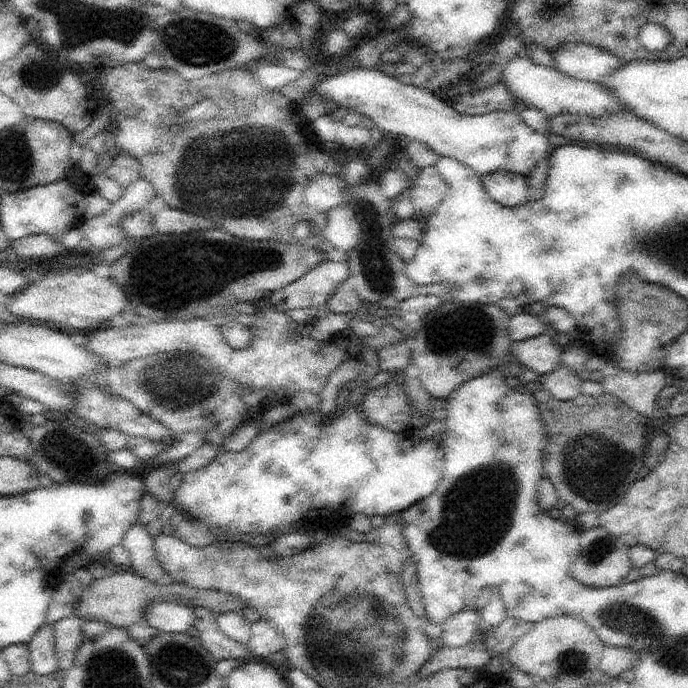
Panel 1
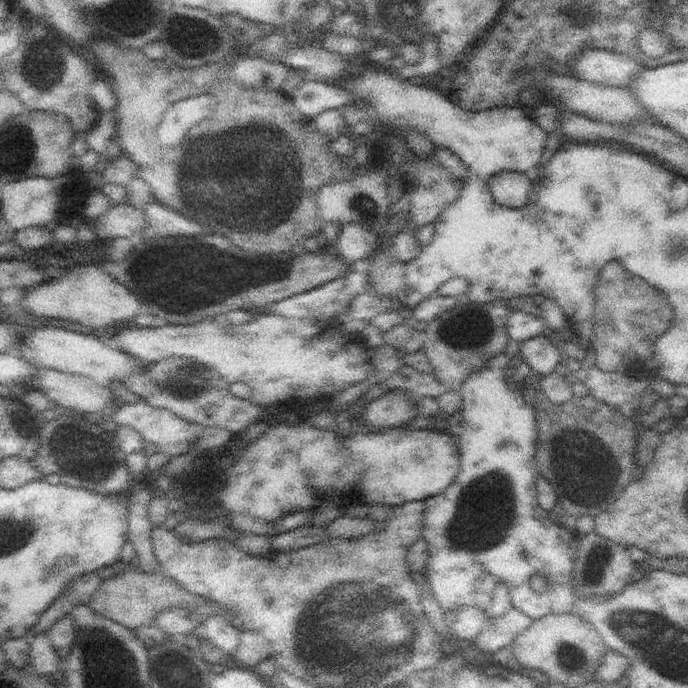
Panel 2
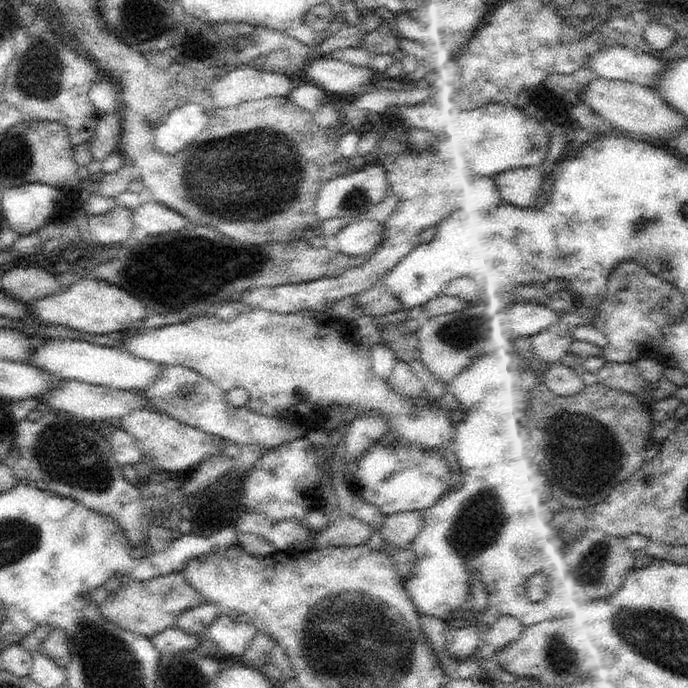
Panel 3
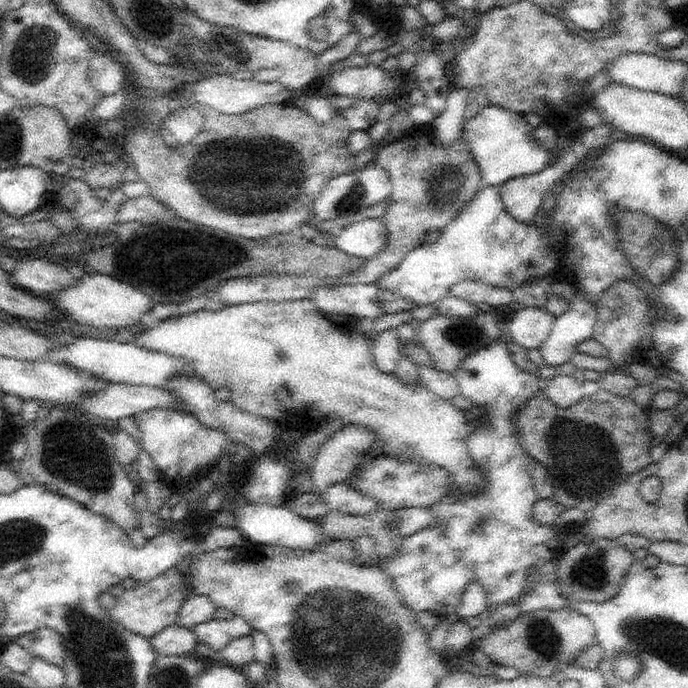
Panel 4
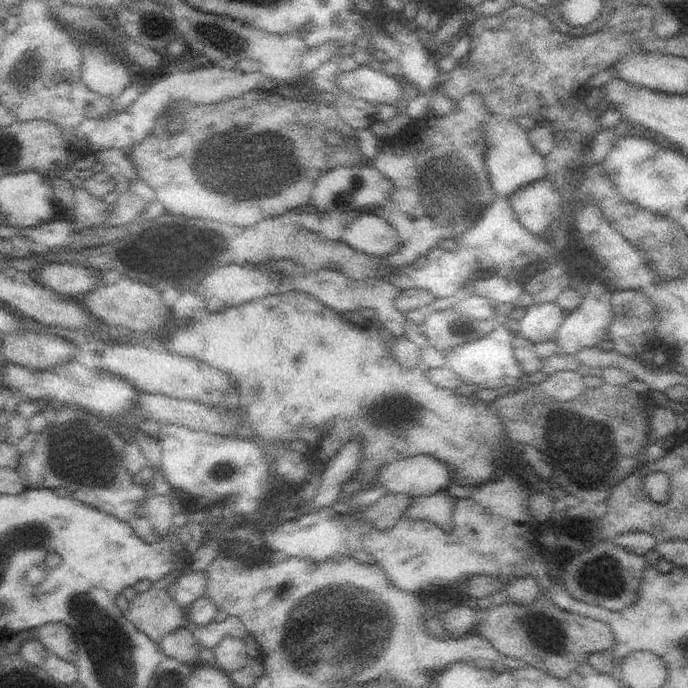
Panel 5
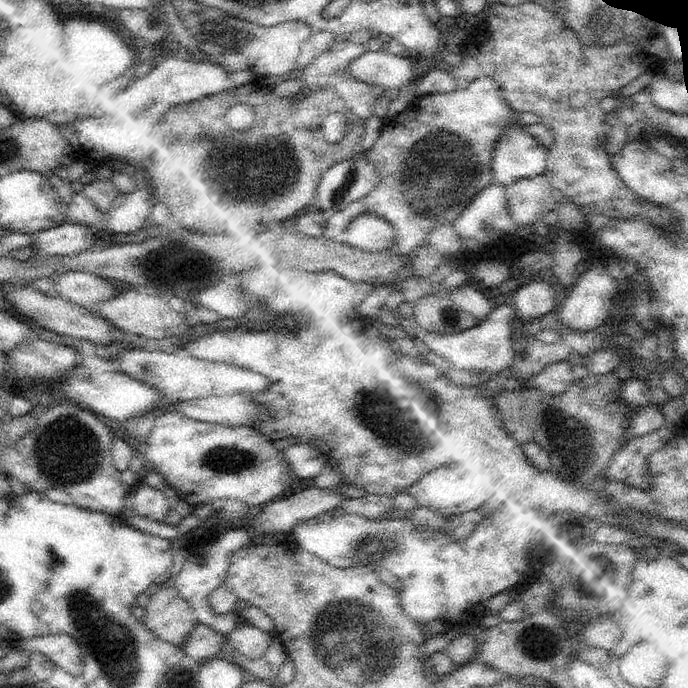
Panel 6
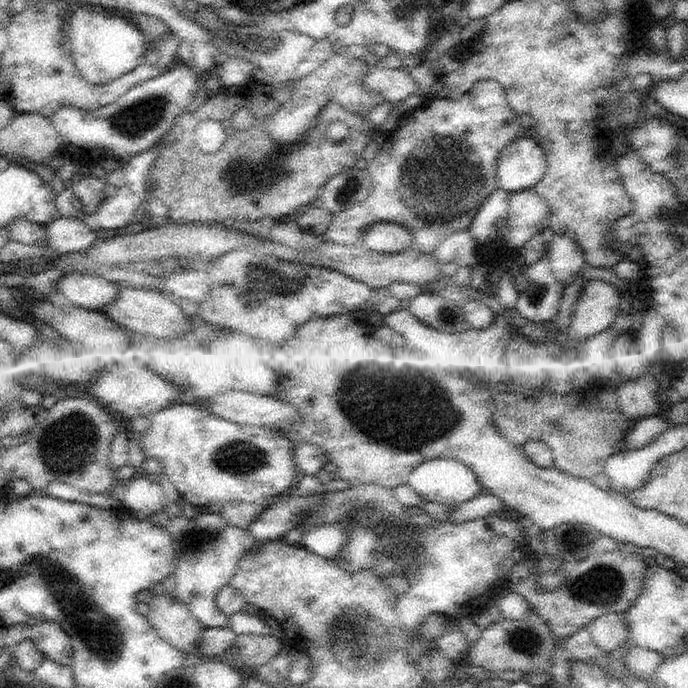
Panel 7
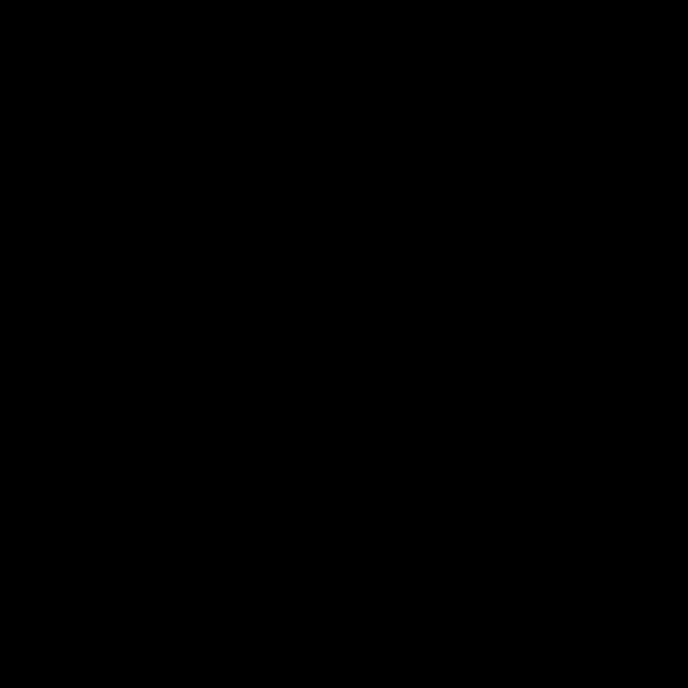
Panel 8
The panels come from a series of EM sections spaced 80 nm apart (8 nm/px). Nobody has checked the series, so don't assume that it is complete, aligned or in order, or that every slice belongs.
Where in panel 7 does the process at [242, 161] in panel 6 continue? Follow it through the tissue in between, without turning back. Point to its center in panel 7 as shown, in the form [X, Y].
[252, 178]

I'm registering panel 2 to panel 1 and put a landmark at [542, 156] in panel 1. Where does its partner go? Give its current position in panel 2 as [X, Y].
[537, 155]

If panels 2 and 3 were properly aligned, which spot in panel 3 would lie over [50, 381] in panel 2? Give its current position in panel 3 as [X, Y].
[39, 386]

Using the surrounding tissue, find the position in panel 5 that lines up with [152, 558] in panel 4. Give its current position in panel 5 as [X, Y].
[158, 561]

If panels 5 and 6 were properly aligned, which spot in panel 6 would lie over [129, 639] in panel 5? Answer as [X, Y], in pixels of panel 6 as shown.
[138, 644]

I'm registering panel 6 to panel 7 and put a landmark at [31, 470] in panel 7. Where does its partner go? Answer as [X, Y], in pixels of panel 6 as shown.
[30, 478]

